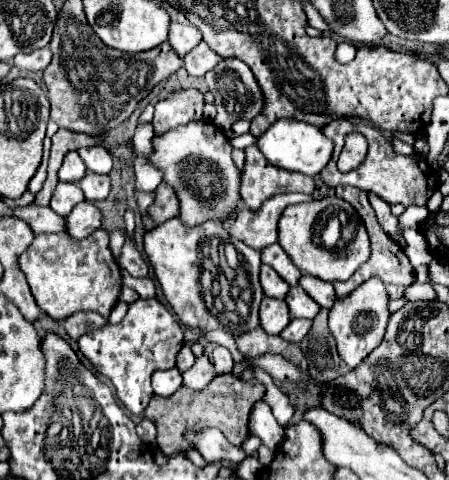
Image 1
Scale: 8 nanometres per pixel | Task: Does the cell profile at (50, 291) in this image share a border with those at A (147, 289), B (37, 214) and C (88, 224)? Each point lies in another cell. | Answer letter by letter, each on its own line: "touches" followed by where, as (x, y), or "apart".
A: touches (121, 278)
B: touches (49, 232)
C: touches (84, 237)

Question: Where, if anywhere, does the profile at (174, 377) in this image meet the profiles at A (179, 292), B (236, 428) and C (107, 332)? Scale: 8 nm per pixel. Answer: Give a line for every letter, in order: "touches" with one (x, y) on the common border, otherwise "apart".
A: apart
B: touches (168, 395)
C: touches (156, 371)

